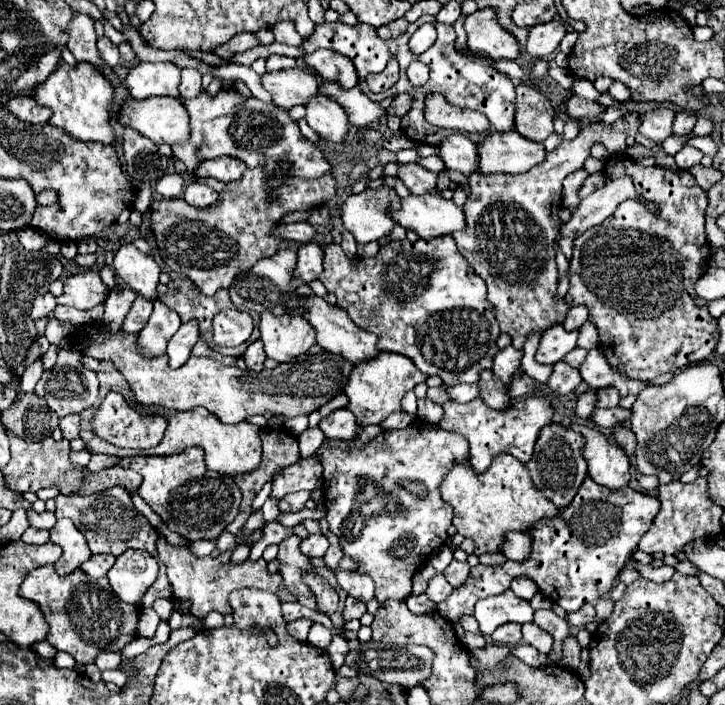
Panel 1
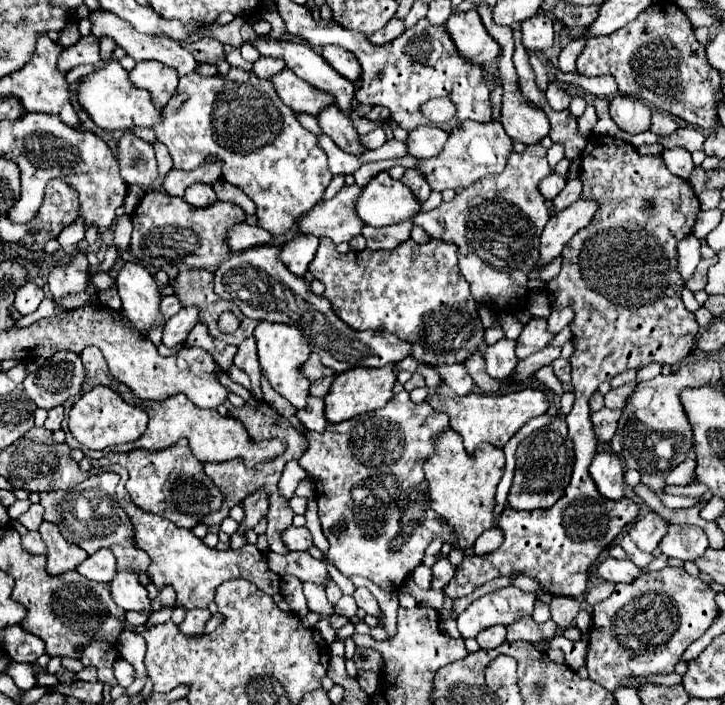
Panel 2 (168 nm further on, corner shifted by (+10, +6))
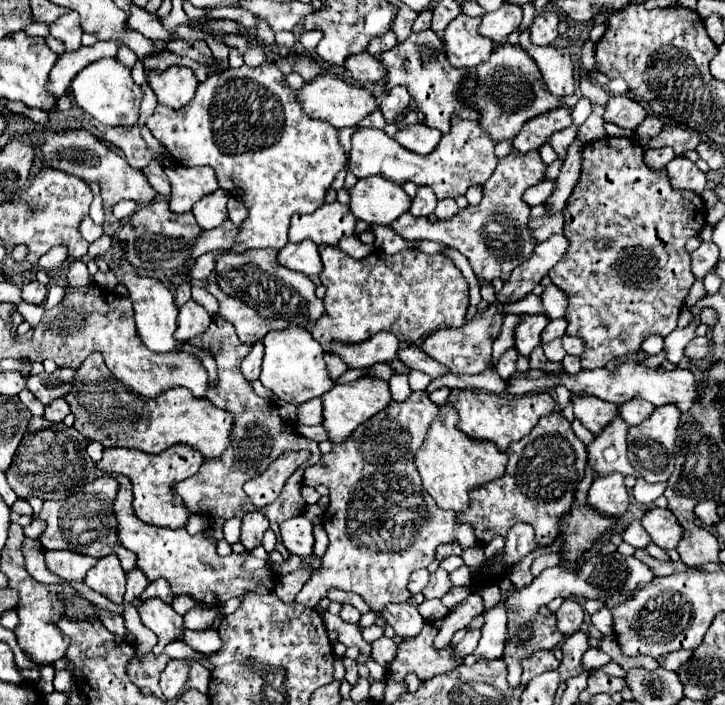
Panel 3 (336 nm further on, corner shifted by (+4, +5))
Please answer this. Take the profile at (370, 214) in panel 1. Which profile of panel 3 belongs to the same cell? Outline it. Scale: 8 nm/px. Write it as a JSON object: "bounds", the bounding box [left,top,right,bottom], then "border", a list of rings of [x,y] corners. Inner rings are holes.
{"bounds":[289,203,355,245],"border":[[[325,203],[315,213],[295,213],[289,227],[289,241],[299,243],[311,239],[317,245],[337,245],[341,237],[353,235],[355,215],[343,203]]]}

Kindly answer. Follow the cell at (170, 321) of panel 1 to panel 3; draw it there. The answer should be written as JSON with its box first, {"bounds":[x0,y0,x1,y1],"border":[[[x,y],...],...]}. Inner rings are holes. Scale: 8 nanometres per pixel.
{"bounds":[175,281,191,307],"border":[[[183,281],[177,289],[175,289],[175,305],[181,307],[183,303],[187,303],[191,299],[191,283]]]}

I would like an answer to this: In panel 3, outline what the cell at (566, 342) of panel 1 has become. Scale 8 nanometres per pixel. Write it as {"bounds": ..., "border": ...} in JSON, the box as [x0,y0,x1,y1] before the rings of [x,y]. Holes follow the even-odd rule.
{"bounds":[513,315,549,357],"border":[[[519,315],[519,321],[515,325],[513,337],[515,337],[515,347],[519,349],[521,355],[529,357],[529,353],[541,345],[541,331],[545,329],[545,325],[549,323],[549,319],[545,315]]]}

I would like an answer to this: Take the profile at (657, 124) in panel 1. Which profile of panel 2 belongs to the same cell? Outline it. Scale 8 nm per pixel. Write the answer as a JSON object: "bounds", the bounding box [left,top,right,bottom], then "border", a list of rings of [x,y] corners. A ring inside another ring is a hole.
{"bounds":[609,96,651,134],"border":[[[617,96],[609,104],[611,118],[629,134],[639,134],[651,128],[651,108],[635,98]]]}

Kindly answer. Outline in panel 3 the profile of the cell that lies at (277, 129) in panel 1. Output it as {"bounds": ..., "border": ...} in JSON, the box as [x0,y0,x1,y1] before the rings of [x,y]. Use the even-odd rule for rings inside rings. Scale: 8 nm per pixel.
{"bounds":[147,63,347,253],"border":[[[263,63],[259,67],[239,67],[227,69],[223,73],[211,75],[207,81],[199,83],[199,91],[191,103],[183,109],[171,109],[167,105],[157,105],[155,113],[147,119],[147,129],[153,137],[167,147],[173,161],[181,167],[213,167],[219,187],[233,197],[243,199],[249,215],[239,225],[237,239],[231,247],[235,253],[247,249],[283,249],[287,245],[287,229],[293,213],[311,213],[319,209],[325,201],[325,193],[331,187],[335,175],[347,165],[345,149],[339,143],[337,129],[327,121],[311,119],[303,113],[297,93],[285,83],[285,75],[273,63]]]}

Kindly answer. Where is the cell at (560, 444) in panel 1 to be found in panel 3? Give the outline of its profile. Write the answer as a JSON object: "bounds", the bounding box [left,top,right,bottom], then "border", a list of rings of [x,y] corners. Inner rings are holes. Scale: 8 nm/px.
{"bounds":[457,413,587,547],"border":[[[561,413],[541,417],[535,429],[507,449],[507,471],[503,477],[475,487],[469,507],[457,513],[457,523],[473,527],[479,545],[489,545],[495,535],[507,537],[515,523],[529,523],[535,529],[539,547],[551,545],[559,537],[559,521],[571,511],[575,489],[585,475],[587,447],[577,439],[571,423]]]}

